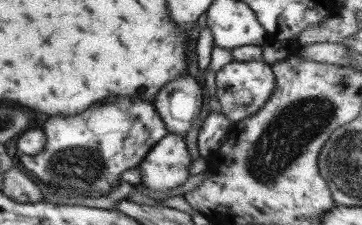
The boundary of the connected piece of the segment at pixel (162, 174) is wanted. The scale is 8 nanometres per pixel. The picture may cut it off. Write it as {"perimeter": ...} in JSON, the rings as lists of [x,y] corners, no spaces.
{"perimeter":[[[168,134],[159,140],[139,165],[142,186],[147,192],[169,193],[189,178],[191,153],[185,136]]]}

